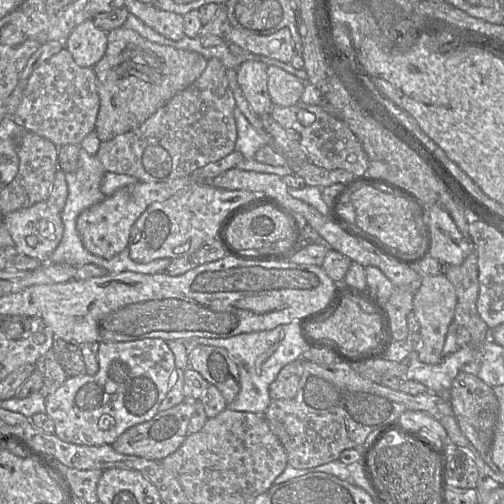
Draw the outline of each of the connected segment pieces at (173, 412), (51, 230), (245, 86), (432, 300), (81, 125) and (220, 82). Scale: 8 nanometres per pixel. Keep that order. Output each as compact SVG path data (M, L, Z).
M185 399L178 405L159 411L150 420L127 429L112 444L120 454L142 457L148 460L161 461L174 453L185 441L190 418L195 409L195 401Z
M47 201L4 215L3 224L11 234L16 248L41 262L49 261L64 232L60 211Z
M245 61L237 69L237 82L253 112L269 117L273 108L268 92L268 66L260 61Z
M445 275L422 276L421 284L413 297L412 312L416 316L421 336L419 347L414 352L425 364L438 364L442 360L442 349L449 325L454 319L457 304L456 291Z
M63 48L33 70L13 118L18 125L56 146L80 145L95 130L99 108L94 69L78 66L68 49Z
M211 58L208 60L208 64L206 69L200 75L198 79L196 79L189 87L177 93L174 97L172 97L164 106L159 108L153 115L151 115L147 120L145 120L138 128L126 132L124 134L120 134L109 141L104 141L100 143L98 152L96 157L102 163L104 169L107 172L114 172L118 174L129 175L137 178L142 182L149 183L157 183L164 182L184 176L191 175L195 170L206 166L209 163L216 162L231 152L235 150L235 143L237 139L237 127L236 121L234 117L234 110L236 108L236 101L234 99L232 90L229 86L227 79L227 68L222 64L222 62L217 58Z

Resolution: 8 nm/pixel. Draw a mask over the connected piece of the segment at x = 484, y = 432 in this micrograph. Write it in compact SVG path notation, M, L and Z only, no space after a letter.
M459 373L454 379L448 392L448 400L453 414L464 436L479 452L482 459L495 471L500 472L492 461L491 447L494 431L498 420L499 403L492 387L478 377L466 373Z

